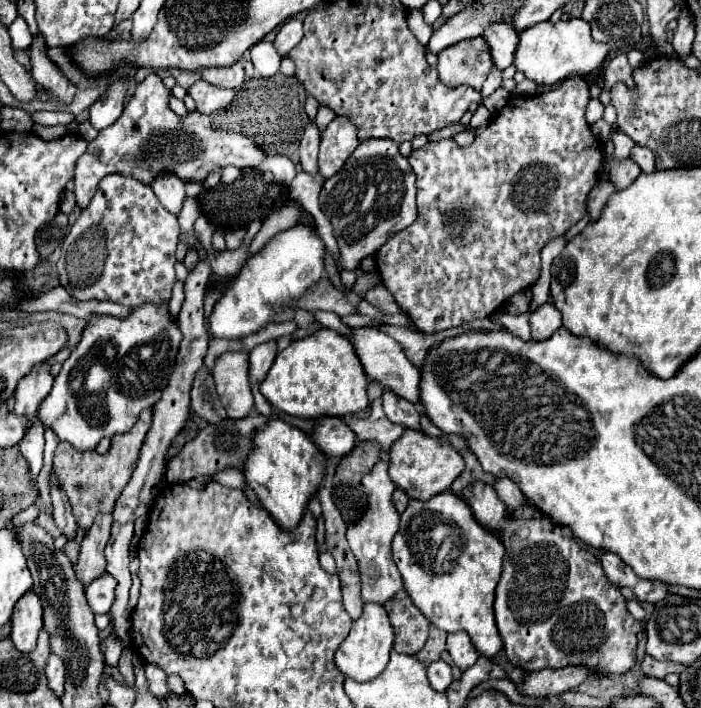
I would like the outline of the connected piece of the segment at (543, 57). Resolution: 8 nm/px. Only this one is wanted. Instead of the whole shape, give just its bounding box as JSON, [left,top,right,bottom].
[515,19,609,85]

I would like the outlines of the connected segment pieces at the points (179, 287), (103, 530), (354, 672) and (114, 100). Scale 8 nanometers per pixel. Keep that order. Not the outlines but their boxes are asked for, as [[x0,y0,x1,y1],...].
[[169,281,185,319],[75,513,113,585],[335,603,393,681],[89,75,131,131]]

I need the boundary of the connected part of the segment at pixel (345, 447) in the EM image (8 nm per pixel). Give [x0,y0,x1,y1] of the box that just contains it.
[313,417,357,457]

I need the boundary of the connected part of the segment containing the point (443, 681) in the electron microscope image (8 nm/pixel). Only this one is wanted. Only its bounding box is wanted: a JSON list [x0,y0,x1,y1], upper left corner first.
[427,661,453,691]

